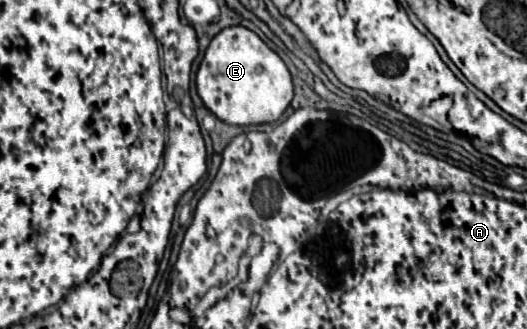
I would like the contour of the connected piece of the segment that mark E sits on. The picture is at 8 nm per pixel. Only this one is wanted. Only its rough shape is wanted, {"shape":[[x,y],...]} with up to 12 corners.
{"shape":[[251,30],[209,44],[197,94],[221,122],[275,122],[285,62]]}

